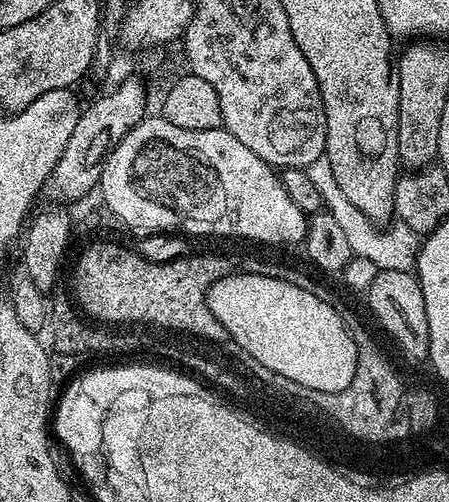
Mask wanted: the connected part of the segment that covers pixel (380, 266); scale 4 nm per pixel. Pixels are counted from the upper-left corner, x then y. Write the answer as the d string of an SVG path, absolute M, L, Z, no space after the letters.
M326 157L318 158L311 166L305 167L305 171L308 180L312 180L312 184L316 184L325 213L336 216L340 229L346 233L350 253L355 259L363 258L364 261L371 262L375 271L404 272L415 269L420 238L419 235L412 232L412 228L408 228L408 224L394 220L383 228L379 223L368 220L368 216L364 216L364 212L360 212L360 208L356 208L356 204L352 204L352 200L348 200L348 196L344 196L344 192L340 192L340 188L336 184L336 176L332 176L332 168Z

